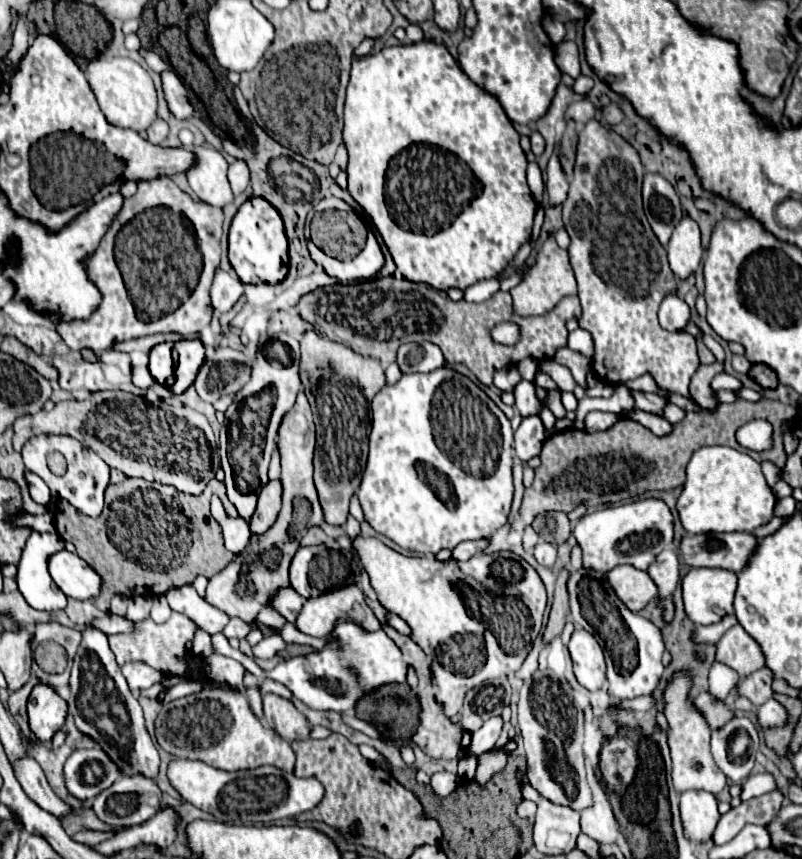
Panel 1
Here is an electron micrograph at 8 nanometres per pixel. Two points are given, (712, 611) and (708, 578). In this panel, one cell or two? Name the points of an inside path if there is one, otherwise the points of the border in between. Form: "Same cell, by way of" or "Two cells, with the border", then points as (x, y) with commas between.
Same cell, by way of (701, 603)

